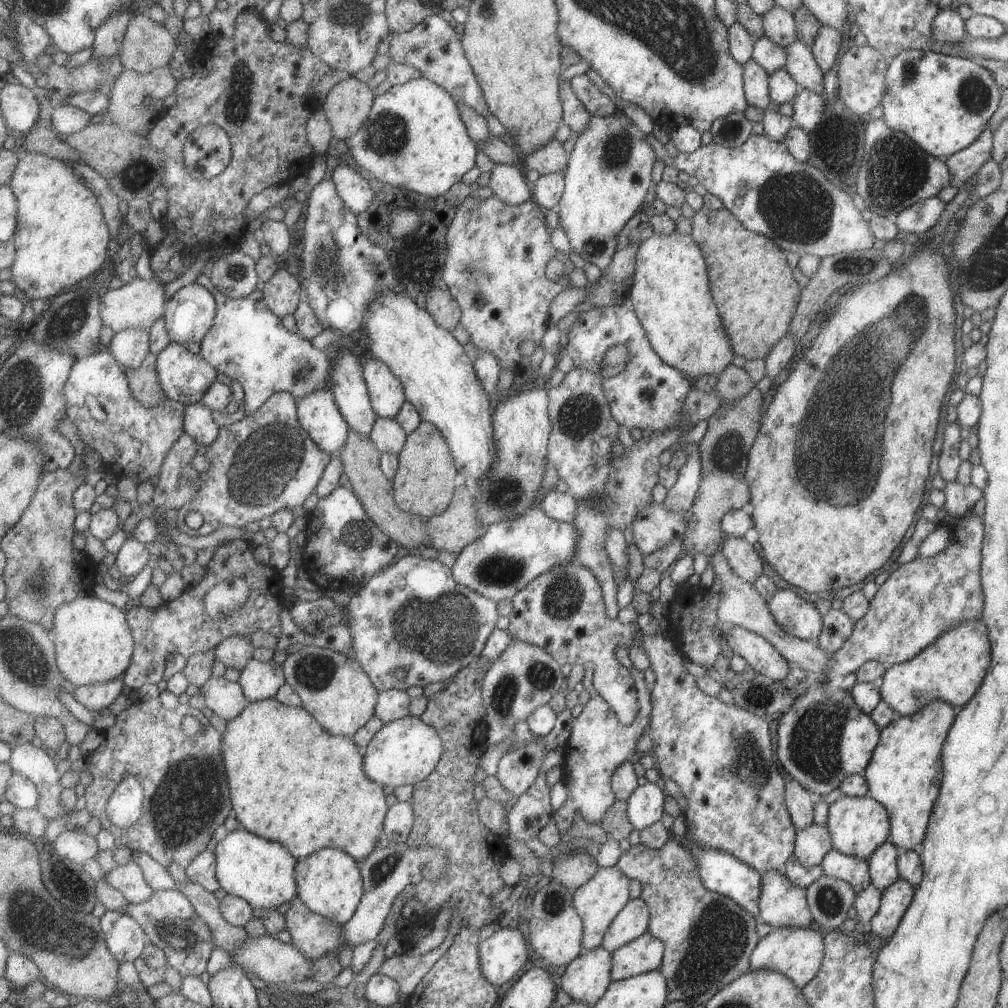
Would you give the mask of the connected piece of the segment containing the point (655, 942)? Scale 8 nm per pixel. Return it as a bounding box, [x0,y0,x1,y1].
[611,930,664,981]

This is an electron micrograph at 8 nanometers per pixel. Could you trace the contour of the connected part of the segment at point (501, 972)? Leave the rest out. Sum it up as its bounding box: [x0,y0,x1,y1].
[479,927,527,985]

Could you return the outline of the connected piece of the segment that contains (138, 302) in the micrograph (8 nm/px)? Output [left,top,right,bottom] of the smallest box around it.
[100,278,168,333]

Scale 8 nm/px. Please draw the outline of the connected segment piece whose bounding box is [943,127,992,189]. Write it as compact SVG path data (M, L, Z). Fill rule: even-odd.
M989 127L964 149L943 159L950 172L951 186L958 189L992 158L992 132Z

